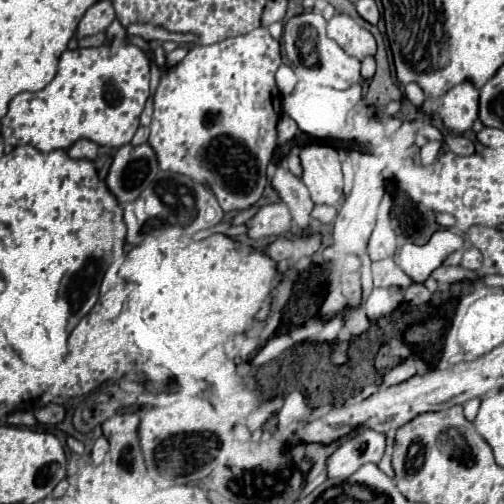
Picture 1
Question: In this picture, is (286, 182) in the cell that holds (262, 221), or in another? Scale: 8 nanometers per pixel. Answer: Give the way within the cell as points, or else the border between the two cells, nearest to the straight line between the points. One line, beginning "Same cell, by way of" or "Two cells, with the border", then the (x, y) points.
Two cells, with the border (277, 199), (283, 201), (289, 207), (293, 219), (293, 224)

